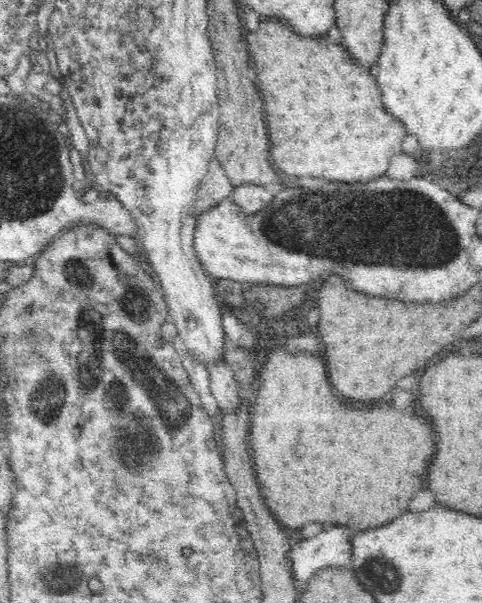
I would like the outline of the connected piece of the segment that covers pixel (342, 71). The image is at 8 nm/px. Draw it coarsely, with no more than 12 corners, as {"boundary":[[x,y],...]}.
{"boundary":[[244,38],[274,167],[376,179],[406,129],[342,45]]}

